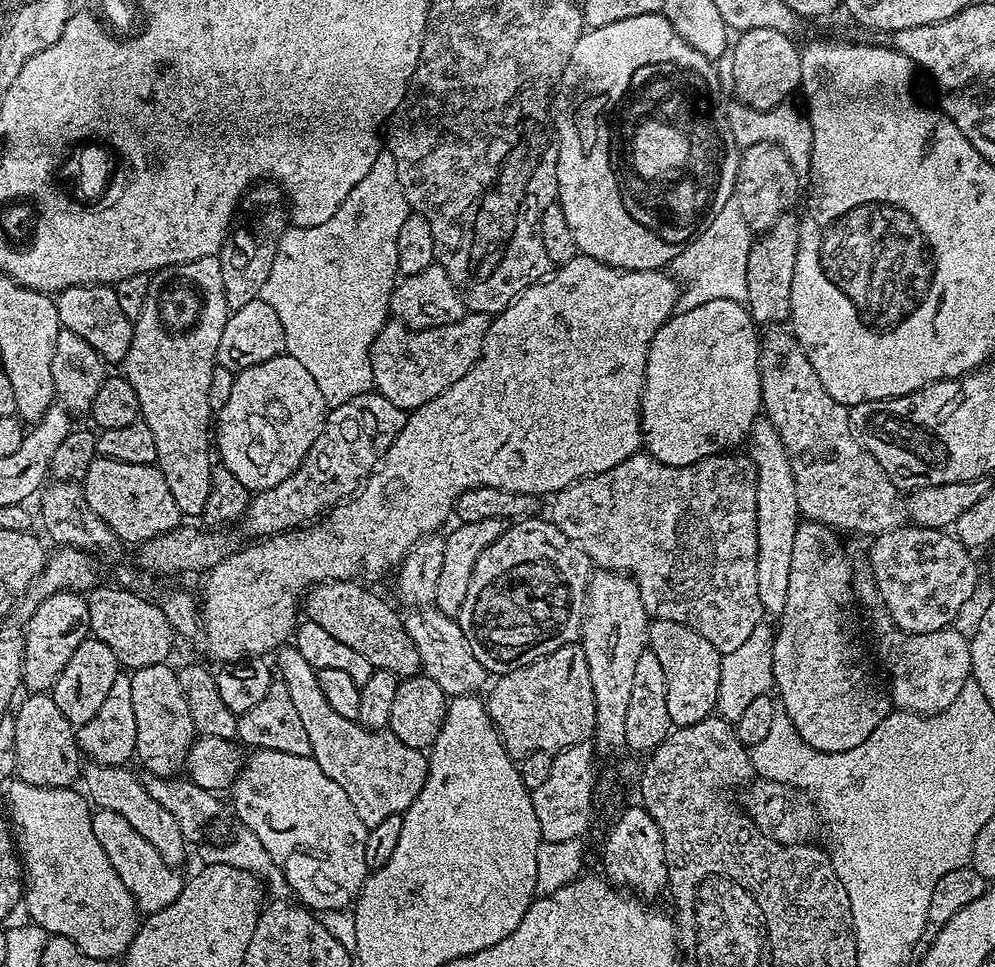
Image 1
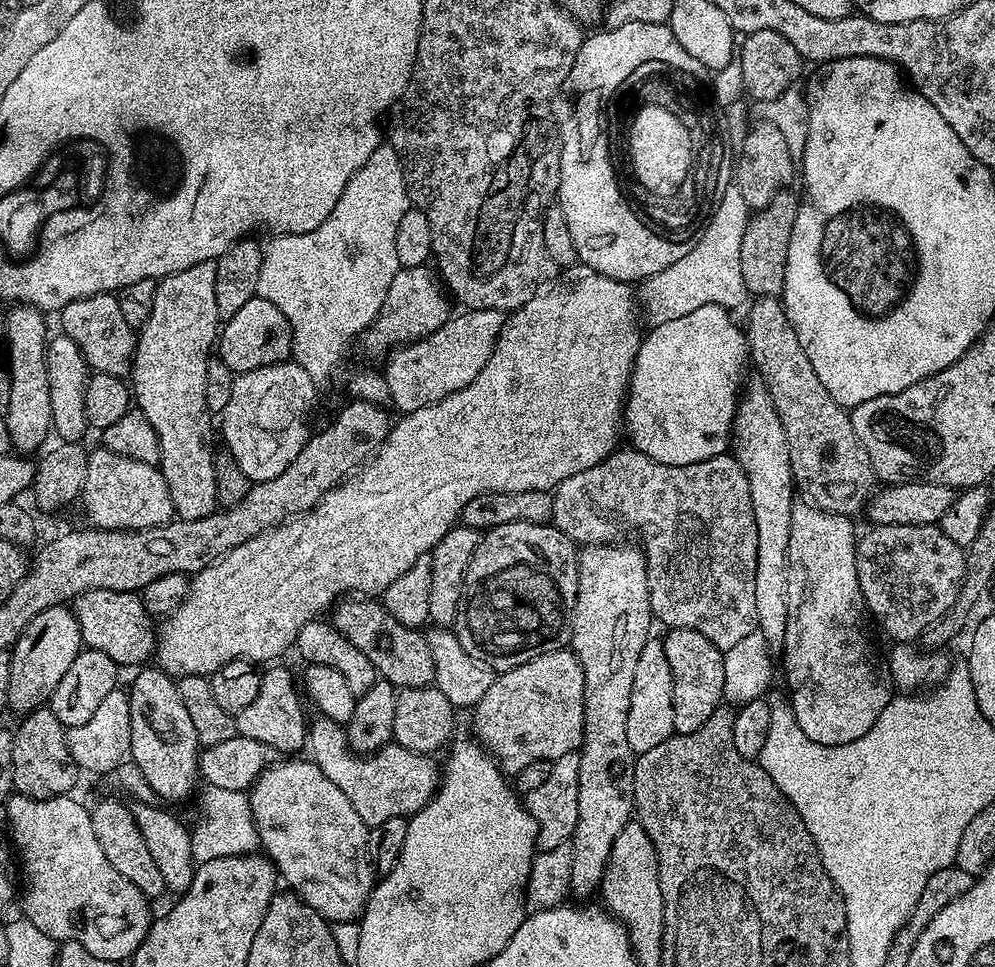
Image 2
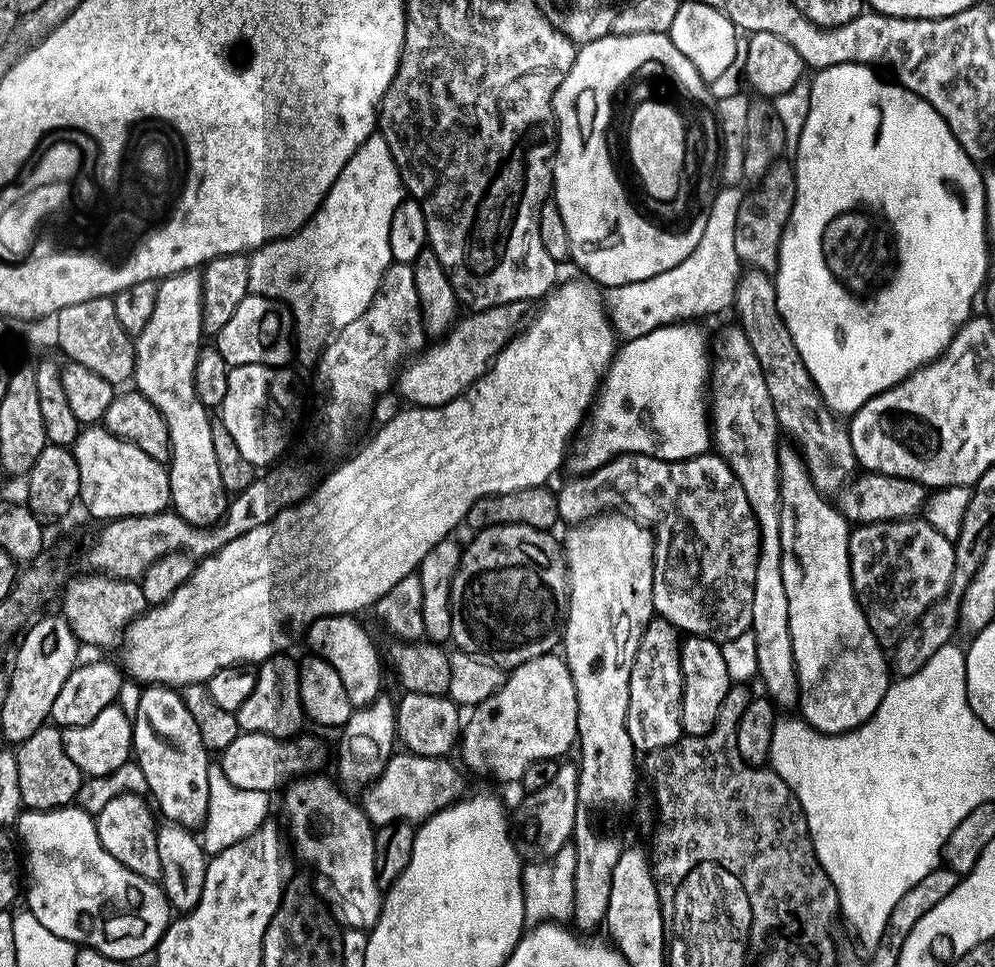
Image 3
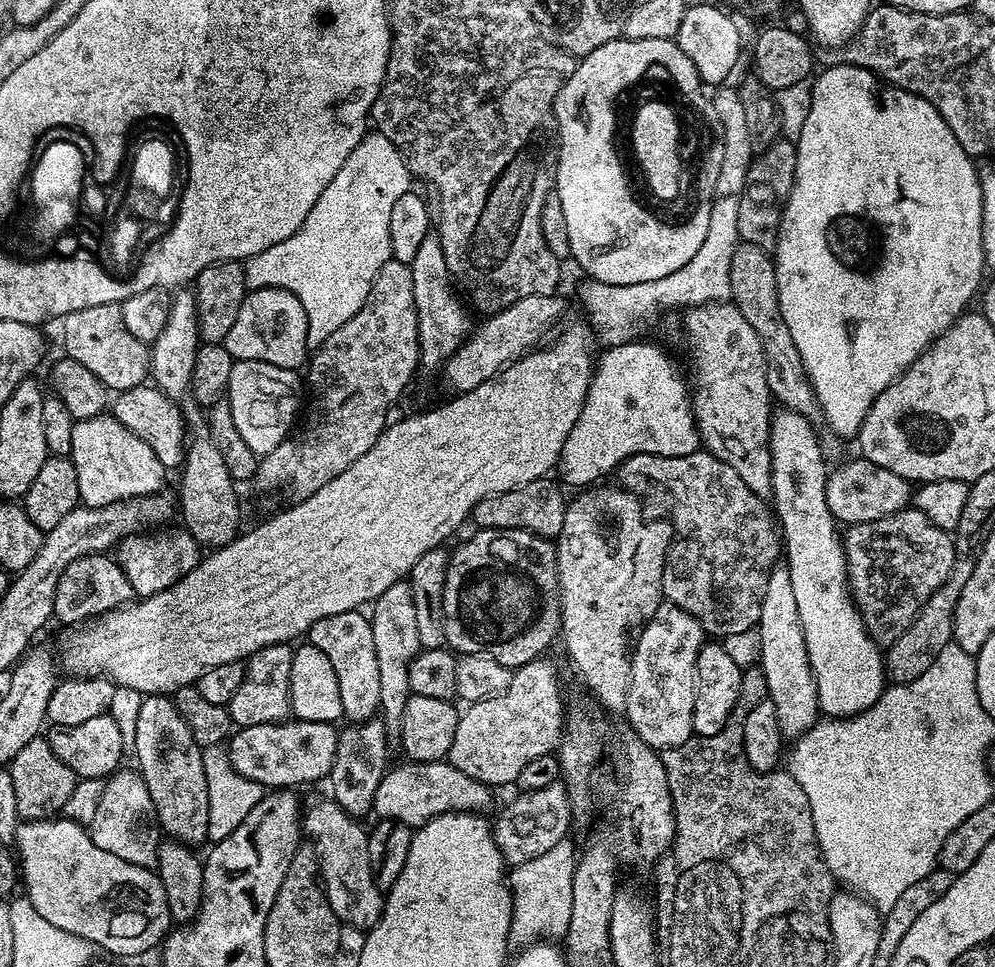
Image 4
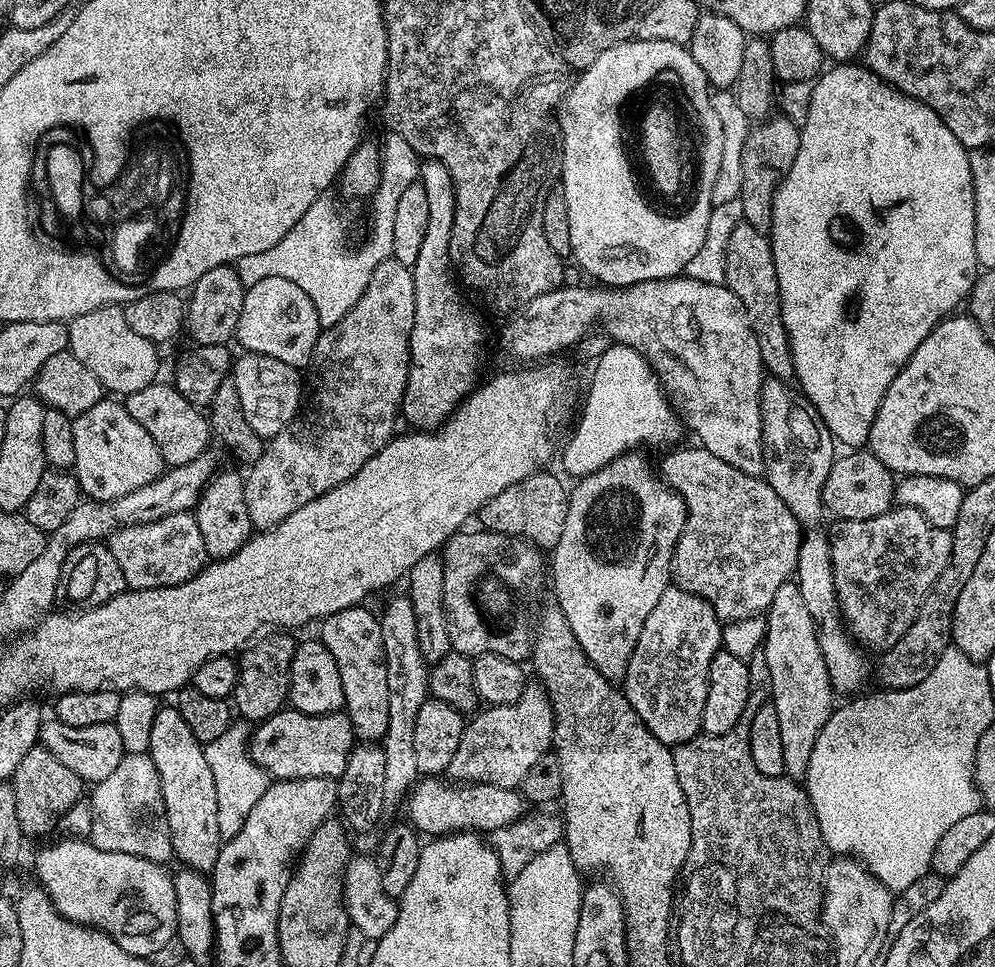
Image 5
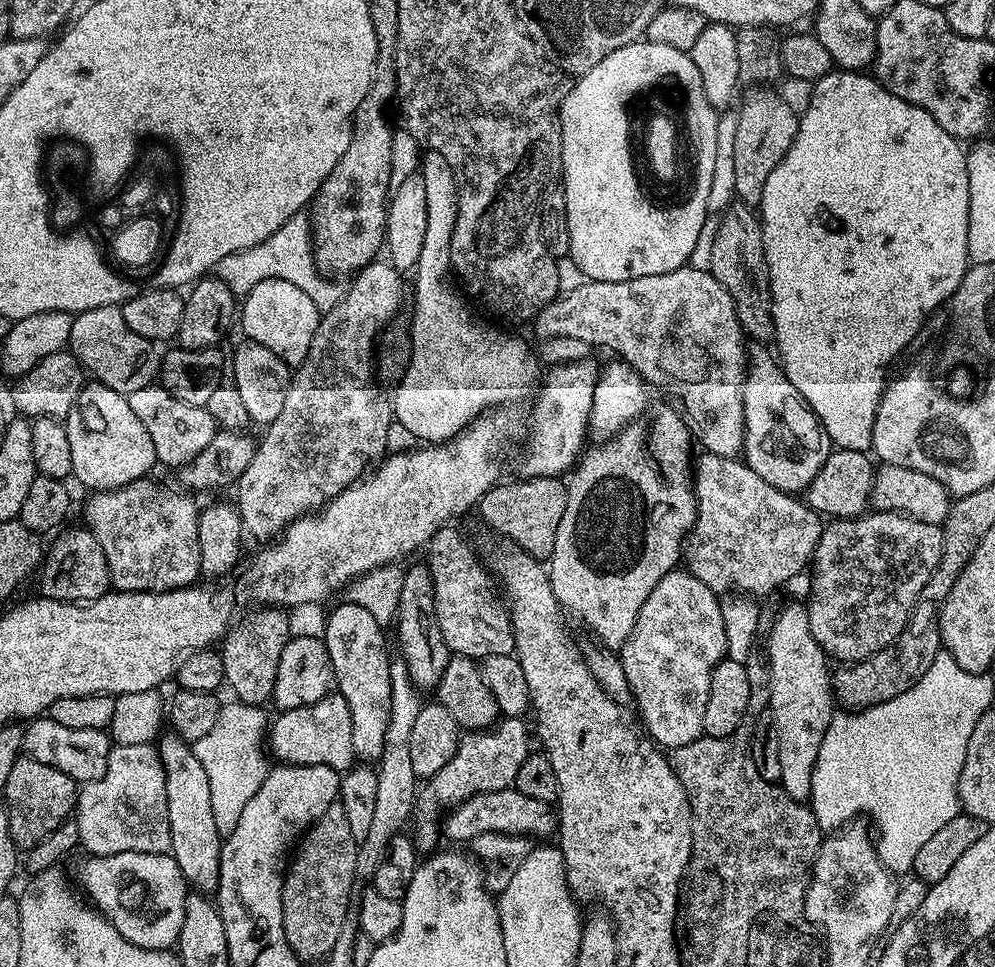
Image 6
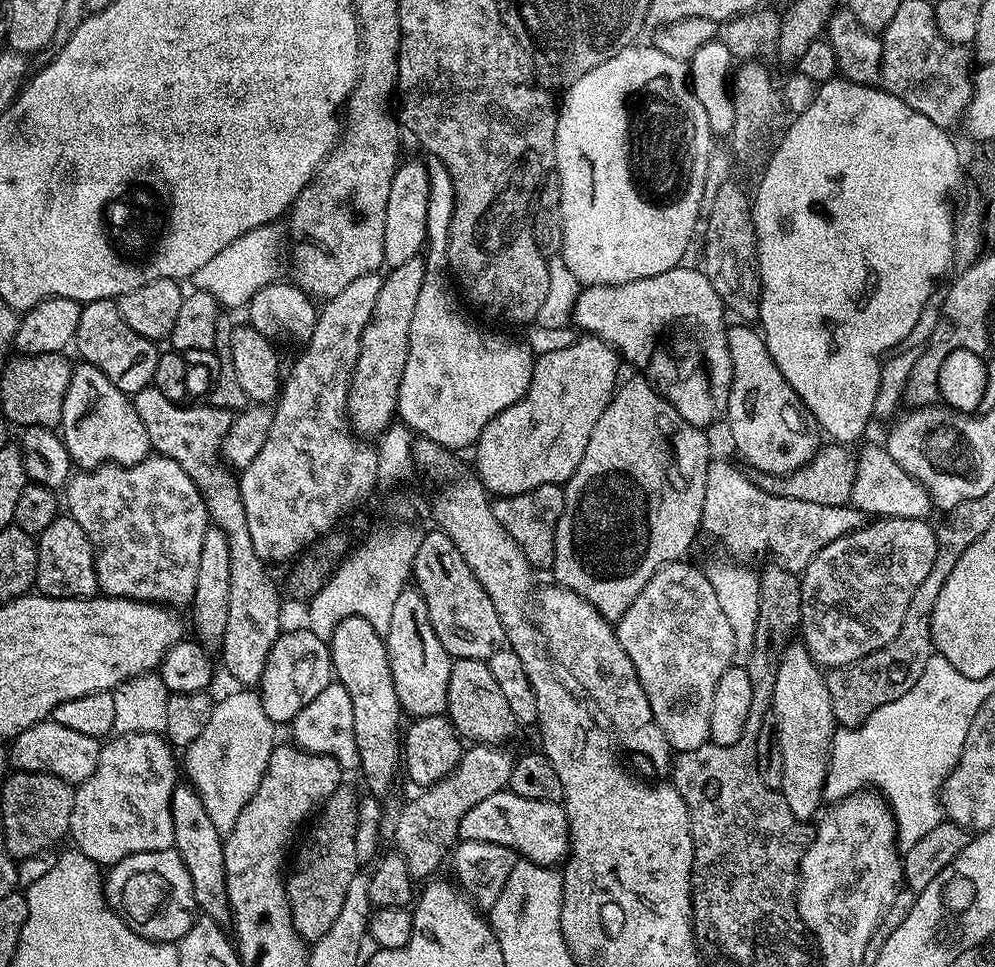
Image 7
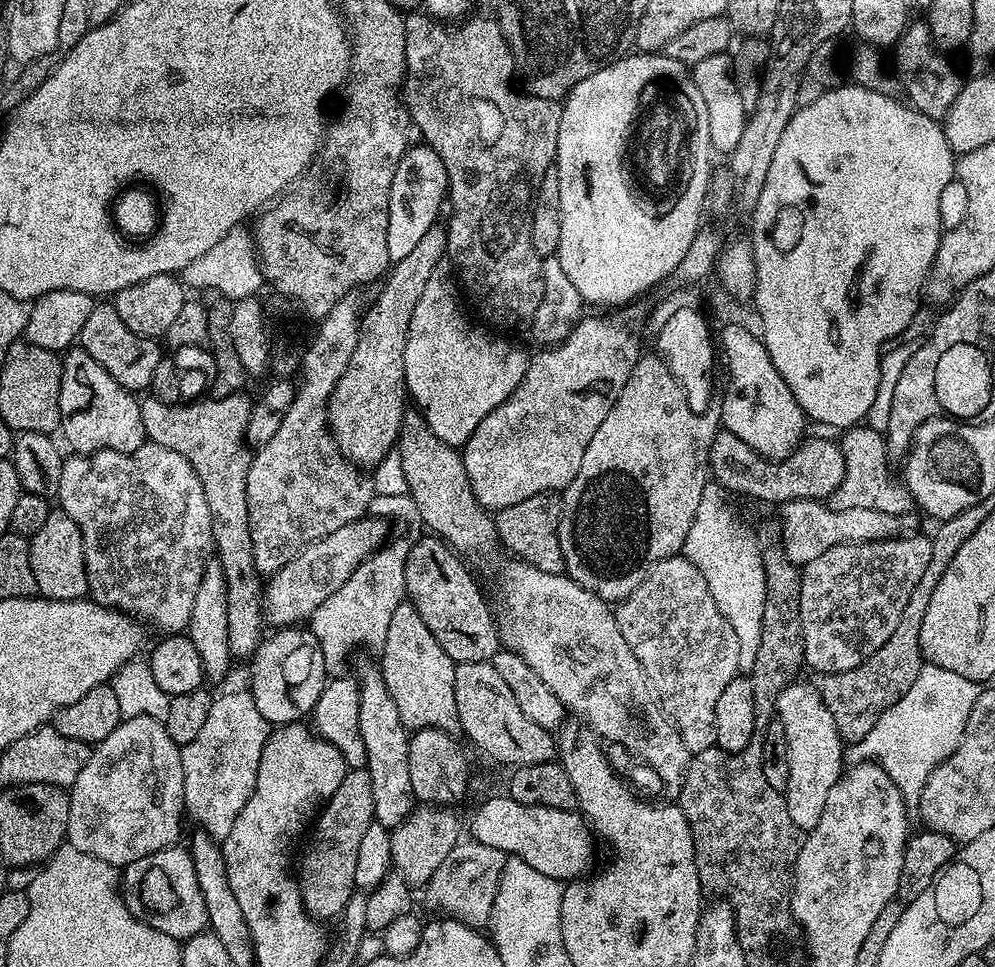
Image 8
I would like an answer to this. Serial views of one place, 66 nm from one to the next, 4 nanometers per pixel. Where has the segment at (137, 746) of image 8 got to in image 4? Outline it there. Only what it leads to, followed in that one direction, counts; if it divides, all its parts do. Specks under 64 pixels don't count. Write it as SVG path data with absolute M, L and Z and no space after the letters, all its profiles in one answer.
M117 770L107 777L98 810L90 825L92 841L94 846L106 850L106 854L118 854L118 858L134 866L155 869L162 843L162 829L156 819L154 802L139 771L124 771Z

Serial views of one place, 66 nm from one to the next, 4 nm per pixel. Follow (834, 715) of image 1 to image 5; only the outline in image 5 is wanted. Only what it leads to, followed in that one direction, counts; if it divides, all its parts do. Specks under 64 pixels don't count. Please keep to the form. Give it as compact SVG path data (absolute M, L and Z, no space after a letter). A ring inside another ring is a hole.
M768 378L760 390L760 418L764 443L763 479L782 498L797 524L807 526L820 520L824 487L834 459L834 441L821 425L813 407L799 391L788 389L783 380ZM823 531L812 532L809 536L807 533L801 539L794 582L798 586L802 602L806 604L806 610L812 615L815 627L818 629L816 638L833 693L841 692L844 698L859 693L856 691L868 680L867 658L869 659L869 657L866 655L865 649L857 646L852 637L848 635L841 617L838 615L834 576L830 562L830 546L827 535Z

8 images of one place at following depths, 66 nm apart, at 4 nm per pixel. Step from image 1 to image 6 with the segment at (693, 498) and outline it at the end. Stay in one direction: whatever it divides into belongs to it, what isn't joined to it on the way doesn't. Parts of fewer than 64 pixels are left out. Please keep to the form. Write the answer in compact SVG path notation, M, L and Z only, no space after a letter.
M704 452L701 457L700 461L698 461L699 459L695 461L694 479L692 481L692 488L696 491L696 521L691 532L688 533L688 539L682 553L682 560L687 571L691 572L694 578L698 578L698 582L704 582L706 586L710 586L712 592L717 594L723 594L723 592L728 592L724 594L747 594L752 598L770 595L775 588L780 587L787 580L794 579L803 568L805 571L809 567L812 556L816 553L816 544L820 541L820 536L824 532L820 513L808 507L803 499L778 490L774 486L770 486L770 482L758 478L758 474L754 474L754 470L750 470L750 466L743 459L734 456L719 456L713 452Z

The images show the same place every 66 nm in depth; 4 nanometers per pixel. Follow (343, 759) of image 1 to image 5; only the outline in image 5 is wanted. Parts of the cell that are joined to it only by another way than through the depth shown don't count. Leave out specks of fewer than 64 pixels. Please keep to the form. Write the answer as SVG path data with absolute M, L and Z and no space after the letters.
M440 776L417 779L407 793L408 817L406 820L417 833L429 832L427 835L432 838L454 832L490 834L525 815L526 801L515 788L463 782L443 784L442 781Z

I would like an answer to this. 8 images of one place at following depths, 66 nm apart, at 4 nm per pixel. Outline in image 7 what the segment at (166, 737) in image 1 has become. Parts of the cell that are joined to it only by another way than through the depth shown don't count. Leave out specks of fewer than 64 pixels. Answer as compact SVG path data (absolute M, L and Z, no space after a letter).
M177 783L170 802L170 814L174 818L174 847L182 858L186 871L190 873L190 886L194 886L197 909L221 926L231 925L232 907L226 894L224 841L218 830L214 830L214 822L210 822L206 806L202 806L202 798L198 798L196 789L191 784Z

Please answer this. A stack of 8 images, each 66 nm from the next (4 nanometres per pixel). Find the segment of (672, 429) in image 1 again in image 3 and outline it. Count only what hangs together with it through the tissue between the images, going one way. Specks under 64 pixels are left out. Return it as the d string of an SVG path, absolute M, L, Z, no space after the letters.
M696 322L662 325L642 337L625 340L604 375L596 403L592 405L566 457L573 477L589 476L615 456L646 454L659 460L689 460L713 447L710 423L710 344Z

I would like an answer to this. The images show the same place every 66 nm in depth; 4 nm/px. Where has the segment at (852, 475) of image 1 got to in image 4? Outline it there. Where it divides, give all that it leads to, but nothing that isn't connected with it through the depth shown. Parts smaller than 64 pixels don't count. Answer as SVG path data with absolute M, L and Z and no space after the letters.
M738 243L730 263L730 290L731 303L735 304L738 310L742 310L742 318L746 318L750 326L754 326L754 334L758 334L758 342L762 342L766 378L772 391L773 401L802 416L819 417L820 403L816 401L804 363L798 354L798 346L794 346L794 338L790 338L790 326L786 326L786 318L782 318L773 257L763 248L753 244Z

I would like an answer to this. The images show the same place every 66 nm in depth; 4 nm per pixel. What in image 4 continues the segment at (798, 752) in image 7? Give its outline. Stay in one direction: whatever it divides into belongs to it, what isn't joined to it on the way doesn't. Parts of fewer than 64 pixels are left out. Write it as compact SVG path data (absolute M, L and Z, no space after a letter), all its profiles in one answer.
M773 574L768 577L768 585L762 598L758 631L760 634L758 667L764 671L766 686L768 687L768 699L774 702L774 710L778 710L778 726L780 727L781 737L798 737L816 725L821 710L818 706L814 674L810 670L810 662L806 654L806 638L802 634L802 626L798 618L798 605L794 603L794 590L790 587L790 578L787 574L780 574L780 576L779 574Z

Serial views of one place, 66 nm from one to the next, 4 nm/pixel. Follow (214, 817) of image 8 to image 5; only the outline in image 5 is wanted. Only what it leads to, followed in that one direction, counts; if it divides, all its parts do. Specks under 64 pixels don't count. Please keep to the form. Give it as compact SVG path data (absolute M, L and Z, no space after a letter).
M244 722L239 723L229 723L228 729L222 734L218 734L218 738L214 738L214 742L204 745L206 762L210 762L210 774L214 774L214 794L218 798L218 834L221 841L234 838L234 834L238 834L238 830L242 830L242 822L246 822L246 814L250 814L250 810L254 808L254 802L258 802L258 798L262 798L262 794L266 794L270 783L268 773L263 772L248 756L249 725Z

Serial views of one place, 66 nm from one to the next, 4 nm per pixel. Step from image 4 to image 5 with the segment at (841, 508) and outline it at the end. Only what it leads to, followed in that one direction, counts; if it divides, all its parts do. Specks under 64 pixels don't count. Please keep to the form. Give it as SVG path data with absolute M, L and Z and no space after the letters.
M852 450L848 456L837 455L830 466L824 487L824 508L836 520L865 520L893 507L897 481L894 473L870 450Z

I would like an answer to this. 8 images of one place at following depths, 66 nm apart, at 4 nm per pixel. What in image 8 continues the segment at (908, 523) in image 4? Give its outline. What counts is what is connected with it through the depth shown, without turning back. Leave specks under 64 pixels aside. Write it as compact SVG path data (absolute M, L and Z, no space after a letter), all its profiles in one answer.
M909 534L906 536L897 536L895 540L854 542L853 544L834 546L831 550L826 550L826 554L821 554L819 558L814 558L814 562L803 565L800 573L800 577L802 578L800 613L802 614L802 638L804 639L804 663L809 669L812 667L813 670L816 671L816 674L854 670L854 666L866 662L874 653L882 650L882 646L886 646L890 634L894 634L899 620L902 619L902 610L906 610L906 602L910 598L911 592L914 591L914 586L918 586L918 578L922 578L922 573L925 572L927 564L930 563L932 541L927 535L920 535L921 534Z

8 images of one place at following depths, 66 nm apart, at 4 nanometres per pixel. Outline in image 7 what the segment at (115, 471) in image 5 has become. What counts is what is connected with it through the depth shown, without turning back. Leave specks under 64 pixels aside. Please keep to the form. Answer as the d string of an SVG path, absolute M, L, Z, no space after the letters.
M83 362L73 367L58 428L73 465L80 470L100 468L103 464L122 464L129 468L152 452L146 426L142 426L142 418L138 418L132 396L118 390L102 370Z

